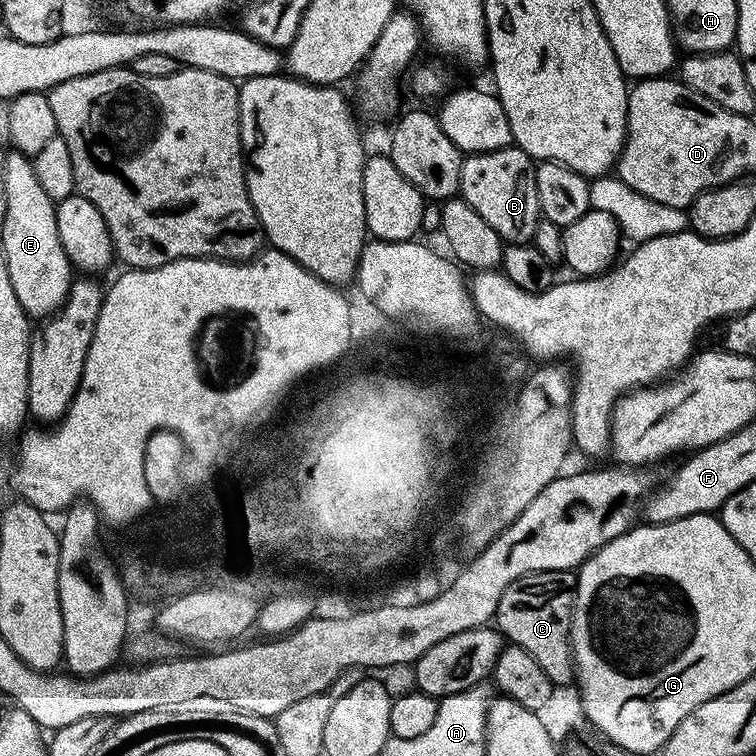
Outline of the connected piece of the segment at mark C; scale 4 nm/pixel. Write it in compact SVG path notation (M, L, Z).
M531 572L515 580L502 594L496 607L495 627L508 644L516 644L552 679L553 685L571 685L574 680L572 663L572 608L576 605L576 577L572 572Z

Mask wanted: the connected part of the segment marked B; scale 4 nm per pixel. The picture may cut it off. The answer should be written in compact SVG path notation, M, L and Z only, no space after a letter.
M515 146L465 155L459 195L474 206L474 210L494 226L500 239L509 245L527 245L542 219L536 189L536 164L532 157Z

